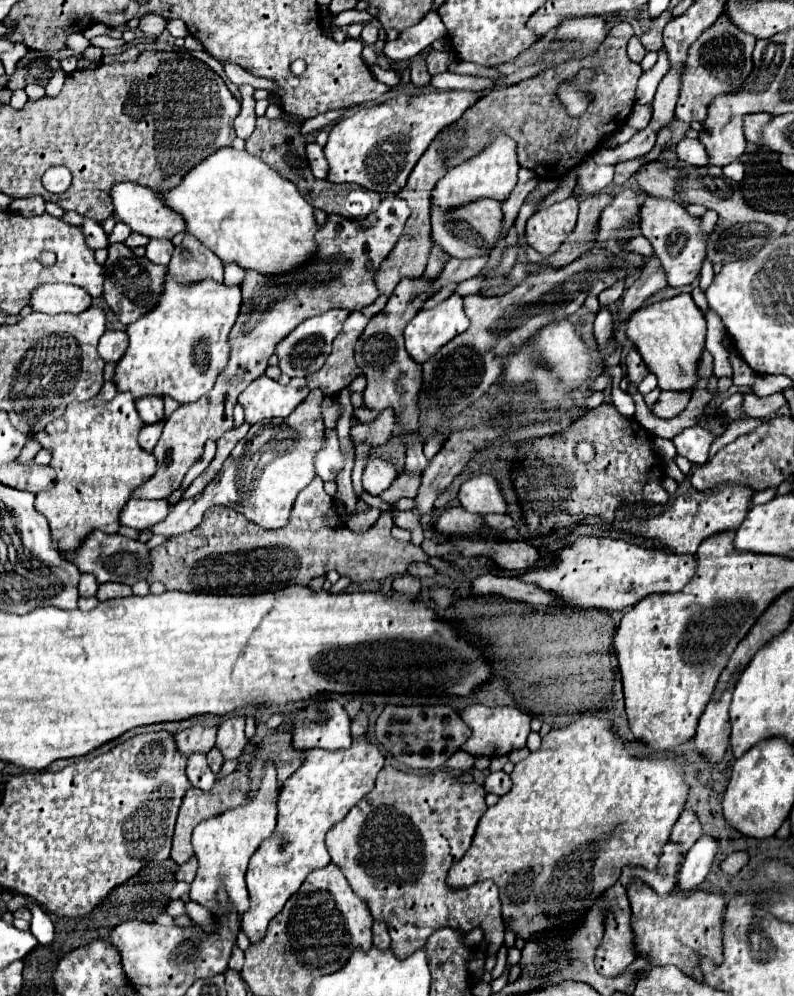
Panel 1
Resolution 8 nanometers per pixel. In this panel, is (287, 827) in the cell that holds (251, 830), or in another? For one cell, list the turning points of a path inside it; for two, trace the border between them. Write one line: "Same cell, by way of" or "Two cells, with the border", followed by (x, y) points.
Two cells, with the border (248, 910), (249, 892), (245, 875), (250, 858), (256, 853), (260, 844), (274, 833), (277, 824), (278, 800), (281, 787)

